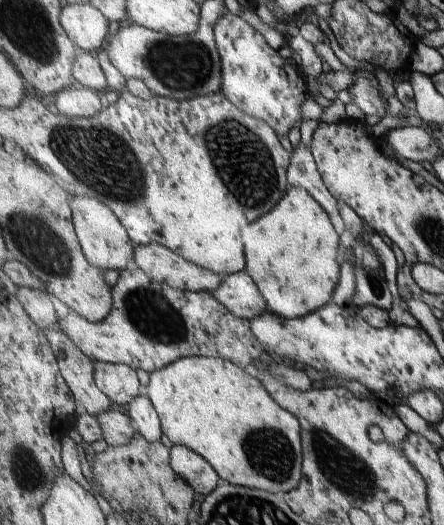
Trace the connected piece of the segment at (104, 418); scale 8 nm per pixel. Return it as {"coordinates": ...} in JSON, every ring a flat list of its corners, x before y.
{"coordinates":[[106,411,97,416,104,429,104,440,109,447,120,447,129,444,137,433,137,427,129,415,121,411]]}

